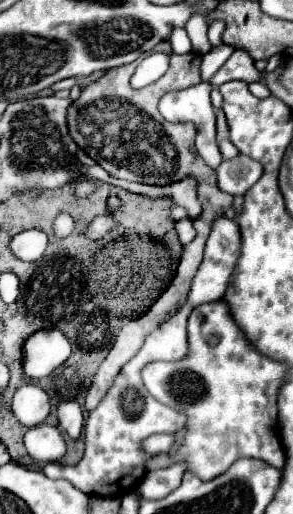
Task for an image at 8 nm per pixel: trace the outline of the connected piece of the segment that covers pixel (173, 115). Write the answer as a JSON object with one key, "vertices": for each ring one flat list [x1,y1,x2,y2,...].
{"vertices":[[199,82,191,88,171,92,161,98,159,112,167,122,191,122,197,128,197,152,207,162,207,166,217,168,221,164,221,152,215,140,215,112,209,100,213,86,209,82]]}

